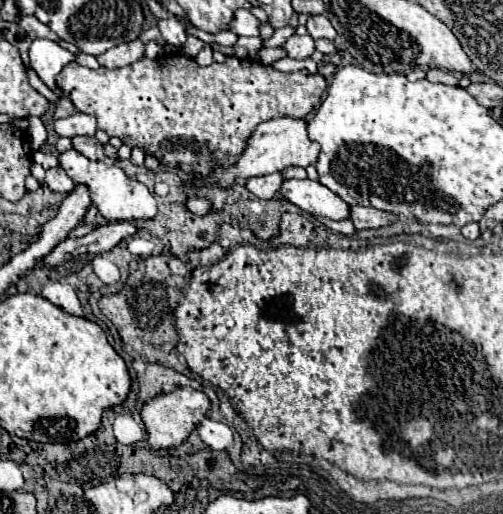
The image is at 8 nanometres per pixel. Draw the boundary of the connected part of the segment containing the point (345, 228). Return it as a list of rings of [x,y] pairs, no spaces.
[[[316,218],[316,222],[324,224],[324,226],[330,228],[332,232],[340,232],[340,234],[346,234],[346,236],[350,236],[350,234],[356,232],[350,220],[324,220],[324,218]]]

